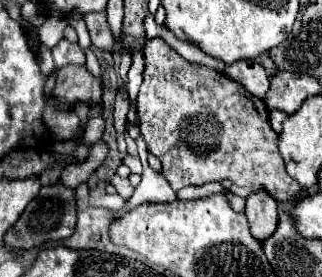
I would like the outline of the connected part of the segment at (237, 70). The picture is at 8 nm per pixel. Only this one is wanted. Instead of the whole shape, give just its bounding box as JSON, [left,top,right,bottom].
[224,61,270,99]

